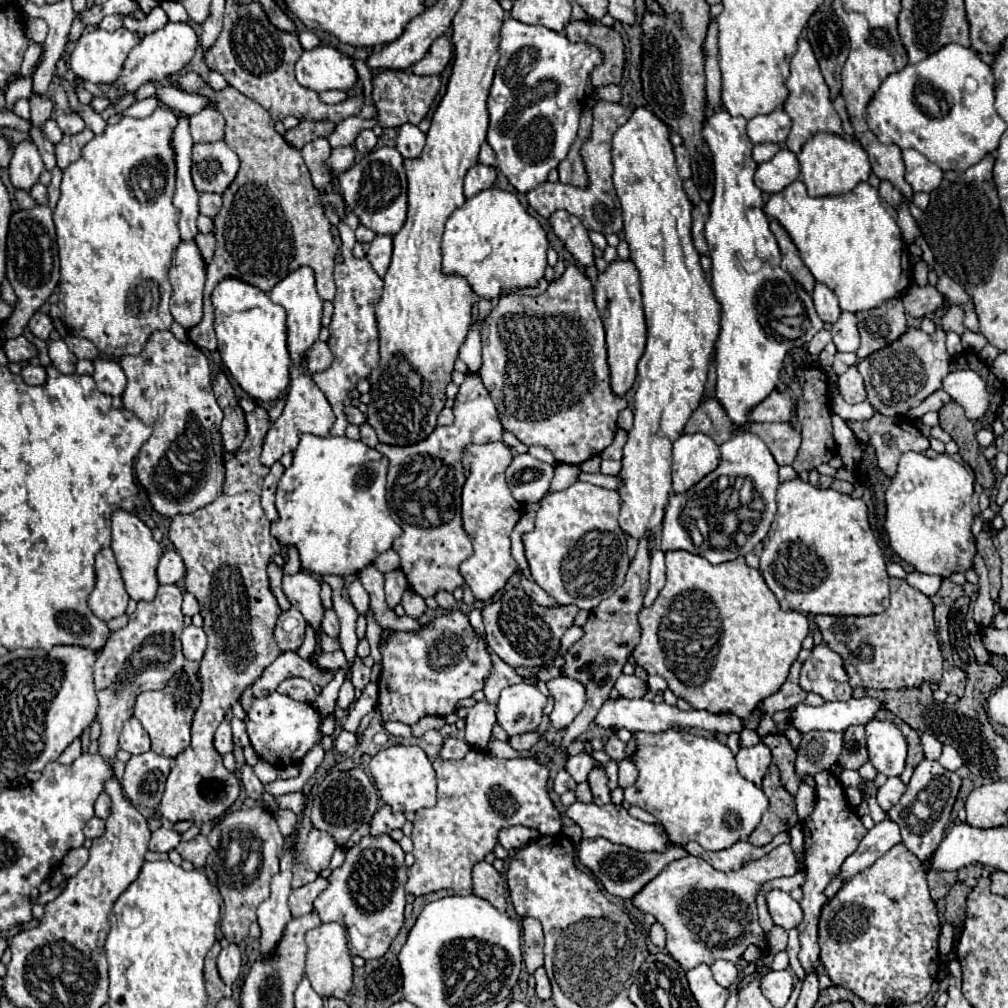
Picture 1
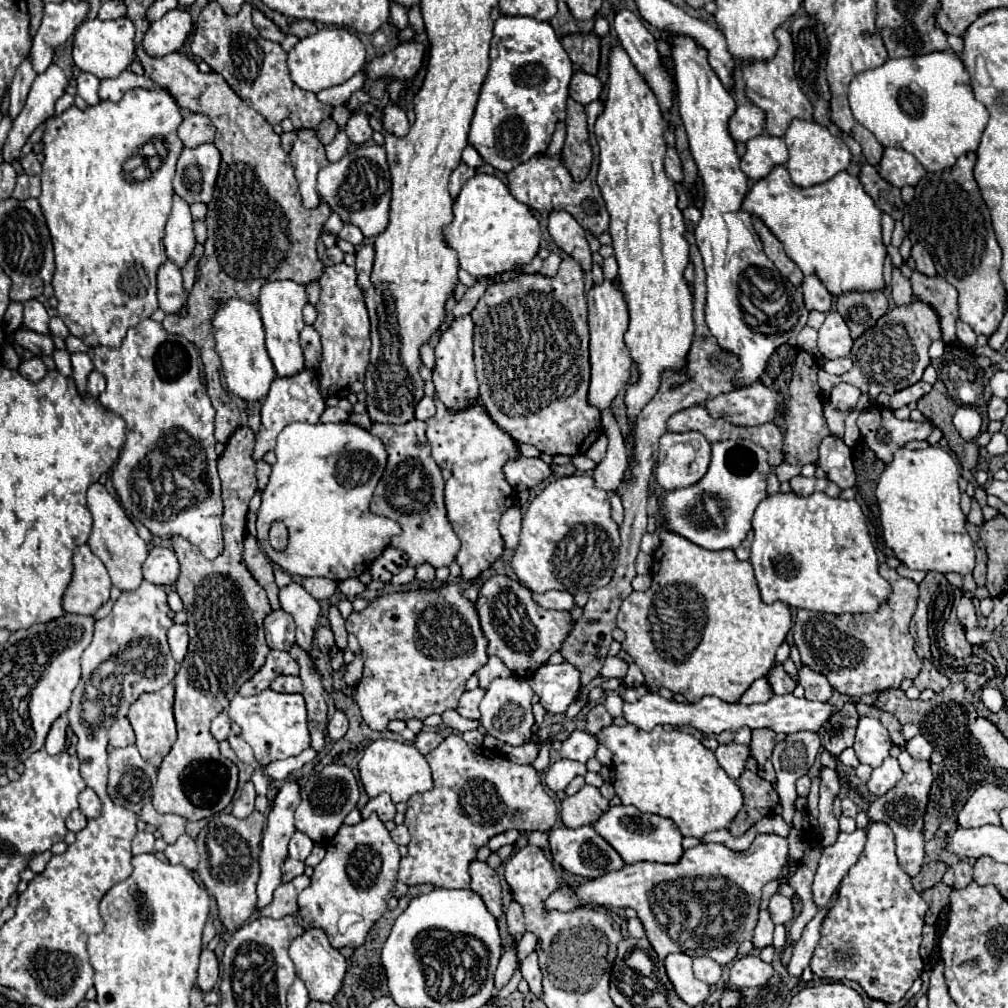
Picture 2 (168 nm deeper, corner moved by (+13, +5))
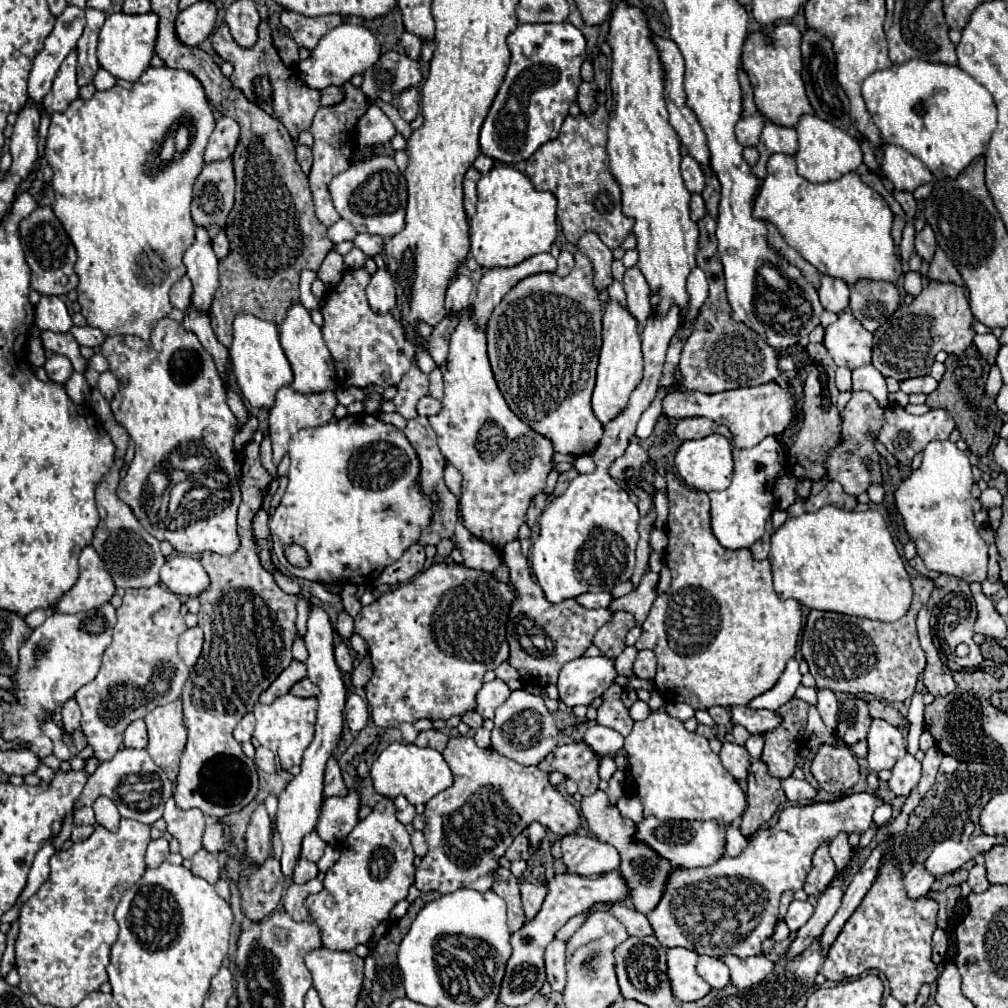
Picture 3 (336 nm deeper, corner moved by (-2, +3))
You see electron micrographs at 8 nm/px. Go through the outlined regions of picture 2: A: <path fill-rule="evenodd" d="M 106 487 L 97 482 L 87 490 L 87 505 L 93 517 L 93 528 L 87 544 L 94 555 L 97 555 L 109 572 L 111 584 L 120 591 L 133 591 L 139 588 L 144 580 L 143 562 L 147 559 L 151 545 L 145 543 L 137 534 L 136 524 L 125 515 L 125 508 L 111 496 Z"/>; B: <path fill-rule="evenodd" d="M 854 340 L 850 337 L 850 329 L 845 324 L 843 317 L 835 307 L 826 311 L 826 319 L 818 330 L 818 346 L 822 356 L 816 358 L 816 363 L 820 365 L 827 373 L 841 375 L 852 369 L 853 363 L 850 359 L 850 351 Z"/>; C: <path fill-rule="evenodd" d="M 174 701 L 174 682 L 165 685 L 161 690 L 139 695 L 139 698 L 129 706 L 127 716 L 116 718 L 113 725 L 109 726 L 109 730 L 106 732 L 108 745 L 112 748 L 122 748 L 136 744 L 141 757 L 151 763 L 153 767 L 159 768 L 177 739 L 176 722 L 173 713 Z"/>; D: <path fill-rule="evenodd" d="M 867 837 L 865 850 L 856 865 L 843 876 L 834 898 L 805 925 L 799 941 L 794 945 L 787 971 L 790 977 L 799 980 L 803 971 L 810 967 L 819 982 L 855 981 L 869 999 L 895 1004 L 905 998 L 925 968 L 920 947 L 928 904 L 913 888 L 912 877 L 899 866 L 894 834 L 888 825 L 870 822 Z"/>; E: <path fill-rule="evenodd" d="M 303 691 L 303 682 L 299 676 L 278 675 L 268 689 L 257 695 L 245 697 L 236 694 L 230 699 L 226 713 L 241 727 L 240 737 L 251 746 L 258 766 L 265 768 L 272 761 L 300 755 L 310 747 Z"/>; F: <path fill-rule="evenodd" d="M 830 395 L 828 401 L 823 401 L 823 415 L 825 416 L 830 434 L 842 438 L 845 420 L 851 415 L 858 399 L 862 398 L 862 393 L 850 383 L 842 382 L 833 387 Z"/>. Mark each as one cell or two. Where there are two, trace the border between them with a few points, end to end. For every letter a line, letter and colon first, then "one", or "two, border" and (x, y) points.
A: one
B: two, border (822, 356), (824, 355), (828, 358), (849, 356)
C: two, border (126, 716), (134, 733), (136, 743)
D: two, border (833, 899), (822, 919), (819, 937), (809, 962), (810, 966)
E: two, border (269, 688), (279, 692), (299, 692), (301, 694)
F: two, border (828, 401), (836, 408), (853, 408)

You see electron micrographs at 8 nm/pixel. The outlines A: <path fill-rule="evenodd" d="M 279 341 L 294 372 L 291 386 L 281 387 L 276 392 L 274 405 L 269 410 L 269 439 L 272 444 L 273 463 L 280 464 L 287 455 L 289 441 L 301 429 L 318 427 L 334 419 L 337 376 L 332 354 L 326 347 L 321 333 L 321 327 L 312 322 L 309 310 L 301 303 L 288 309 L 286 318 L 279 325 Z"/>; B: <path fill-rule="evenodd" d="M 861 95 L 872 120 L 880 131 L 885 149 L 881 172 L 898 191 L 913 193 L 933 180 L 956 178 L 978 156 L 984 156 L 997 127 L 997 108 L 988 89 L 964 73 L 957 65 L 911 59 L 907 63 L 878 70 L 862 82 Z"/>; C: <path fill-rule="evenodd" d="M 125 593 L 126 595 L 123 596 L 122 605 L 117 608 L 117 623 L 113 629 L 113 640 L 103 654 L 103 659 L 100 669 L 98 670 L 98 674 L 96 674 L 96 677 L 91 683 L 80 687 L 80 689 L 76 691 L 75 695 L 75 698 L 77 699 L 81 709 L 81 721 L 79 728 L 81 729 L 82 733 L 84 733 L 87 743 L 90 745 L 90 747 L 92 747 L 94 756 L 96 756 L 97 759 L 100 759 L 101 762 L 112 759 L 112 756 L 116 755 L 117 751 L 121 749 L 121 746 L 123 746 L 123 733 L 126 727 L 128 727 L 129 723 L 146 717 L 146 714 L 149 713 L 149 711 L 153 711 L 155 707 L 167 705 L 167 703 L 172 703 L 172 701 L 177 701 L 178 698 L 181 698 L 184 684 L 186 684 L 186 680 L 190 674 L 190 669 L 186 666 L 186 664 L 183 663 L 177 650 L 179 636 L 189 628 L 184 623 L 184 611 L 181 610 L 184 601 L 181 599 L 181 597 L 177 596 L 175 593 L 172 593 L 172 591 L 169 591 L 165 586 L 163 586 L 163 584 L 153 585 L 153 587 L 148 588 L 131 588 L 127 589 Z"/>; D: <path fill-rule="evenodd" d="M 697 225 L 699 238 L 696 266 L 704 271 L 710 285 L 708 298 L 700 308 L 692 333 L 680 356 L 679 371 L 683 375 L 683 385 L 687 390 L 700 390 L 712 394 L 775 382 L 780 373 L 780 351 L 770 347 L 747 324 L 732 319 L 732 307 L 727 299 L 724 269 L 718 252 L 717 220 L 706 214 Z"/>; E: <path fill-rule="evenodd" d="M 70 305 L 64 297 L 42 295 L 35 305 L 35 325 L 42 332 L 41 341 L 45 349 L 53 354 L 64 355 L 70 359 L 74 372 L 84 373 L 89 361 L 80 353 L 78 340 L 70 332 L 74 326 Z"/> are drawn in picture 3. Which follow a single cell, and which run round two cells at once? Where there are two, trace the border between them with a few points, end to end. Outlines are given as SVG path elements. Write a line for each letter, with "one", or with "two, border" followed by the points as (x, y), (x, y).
A: two, border (290, 386), (303, 394), (324, 392), (326, 390), (333, 392)
B: two, border (884, 145), (896, 144), (902, 146), (911, 152), (931, 172), (934, 178)
C: one
D: one
E: two, border (69, 331), (56, 332), (46, 329), (42, 332)

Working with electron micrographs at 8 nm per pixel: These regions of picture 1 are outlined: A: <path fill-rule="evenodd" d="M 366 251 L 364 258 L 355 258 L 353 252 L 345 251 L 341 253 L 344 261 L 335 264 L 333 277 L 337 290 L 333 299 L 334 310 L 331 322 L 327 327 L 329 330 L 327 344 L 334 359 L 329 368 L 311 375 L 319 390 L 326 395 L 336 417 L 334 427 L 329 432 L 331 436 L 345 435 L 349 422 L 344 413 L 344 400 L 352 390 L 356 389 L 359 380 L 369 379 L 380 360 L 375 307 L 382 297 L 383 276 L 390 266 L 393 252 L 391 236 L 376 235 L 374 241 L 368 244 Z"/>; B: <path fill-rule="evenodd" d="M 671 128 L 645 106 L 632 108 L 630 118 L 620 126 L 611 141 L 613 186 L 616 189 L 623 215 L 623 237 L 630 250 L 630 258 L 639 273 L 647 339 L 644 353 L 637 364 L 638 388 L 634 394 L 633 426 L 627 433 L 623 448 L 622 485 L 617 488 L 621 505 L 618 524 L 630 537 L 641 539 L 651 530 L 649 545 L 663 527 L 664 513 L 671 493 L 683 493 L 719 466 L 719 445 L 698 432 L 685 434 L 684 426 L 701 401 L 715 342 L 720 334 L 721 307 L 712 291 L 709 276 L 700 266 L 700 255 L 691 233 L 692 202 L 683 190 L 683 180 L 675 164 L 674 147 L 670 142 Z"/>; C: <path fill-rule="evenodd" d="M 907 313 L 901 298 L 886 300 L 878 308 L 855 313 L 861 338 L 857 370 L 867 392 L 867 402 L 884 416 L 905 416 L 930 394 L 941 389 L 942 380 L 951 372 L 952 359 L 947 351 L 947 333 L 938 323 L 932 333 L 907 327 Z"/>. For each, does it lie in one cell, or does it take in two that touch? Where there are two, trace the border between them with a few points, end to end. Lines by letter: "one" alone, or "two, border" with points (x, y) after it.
A: two, border (366, 257), (371, 267), (382, 278)
B: two, border (683, 433), (673, 442), (671, 448), (670, 477), (672, 491)
C: two, border (907, 327), (905, 332), (899, 337), (884, 347), (876, 349), (859, 359)

